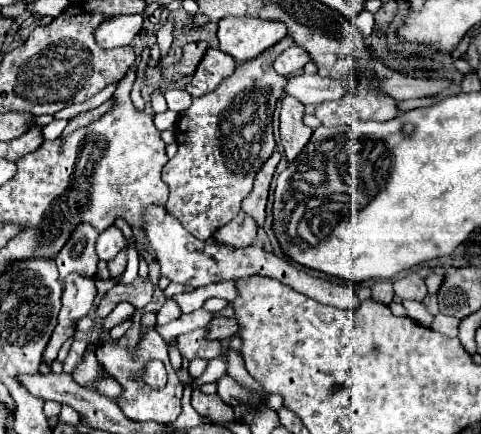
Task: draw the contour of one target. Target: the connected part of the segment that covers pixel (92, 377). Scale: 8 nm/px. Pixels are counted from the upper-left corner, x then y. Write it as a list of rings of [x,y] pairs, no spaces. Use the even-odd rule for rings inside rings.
[[[86,353],[84,355],[84,361],[76,367],[76,371],[74,371],[72,377],[74,377],[76,383],[86,385],[88,389],[106,393],[112,401],[120,399],[120,395],[124,391],[124,387],[110,373],[104,371],[104,367],[100,365],[100,361],[96,359],[94,353]]]

